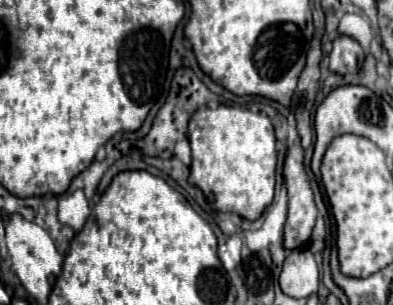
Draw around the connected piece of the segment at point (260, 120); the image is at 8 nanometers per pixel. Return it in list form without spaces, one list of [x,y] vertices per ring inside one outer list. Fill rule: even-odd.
[[[220,105],[216,109],[199,109],[190,118],[188,125],[192,162],[188,183],[202,189],[216,211],[236,213],[242,219],[256,221],[274,197],[274,173],[276,173],[276,137],[272,121],[266,115],[252,113],[240,107]]]

